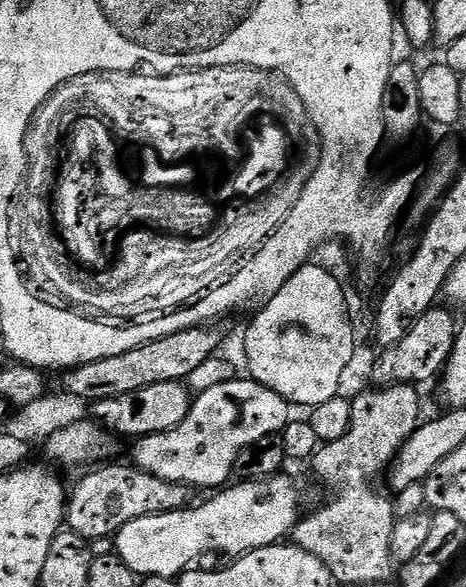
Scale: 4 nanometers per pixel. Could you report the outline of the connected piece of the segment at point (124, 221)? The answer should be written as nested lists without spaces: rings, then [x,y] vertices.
[[[151,188],[125,196],[96,194],[93,200],[76,200],[76,196],[68,200],[68,192],[64,192],[64,196],[56,192],[54,196],[54,224],[58,235],[72,256],[89,270],[109,267],[108,244],[117,243],[120,227],[124,230],[145,228],[191,241],[205,239],[217,223],[217,205],[206,202],[200,192],[192,188]]]

